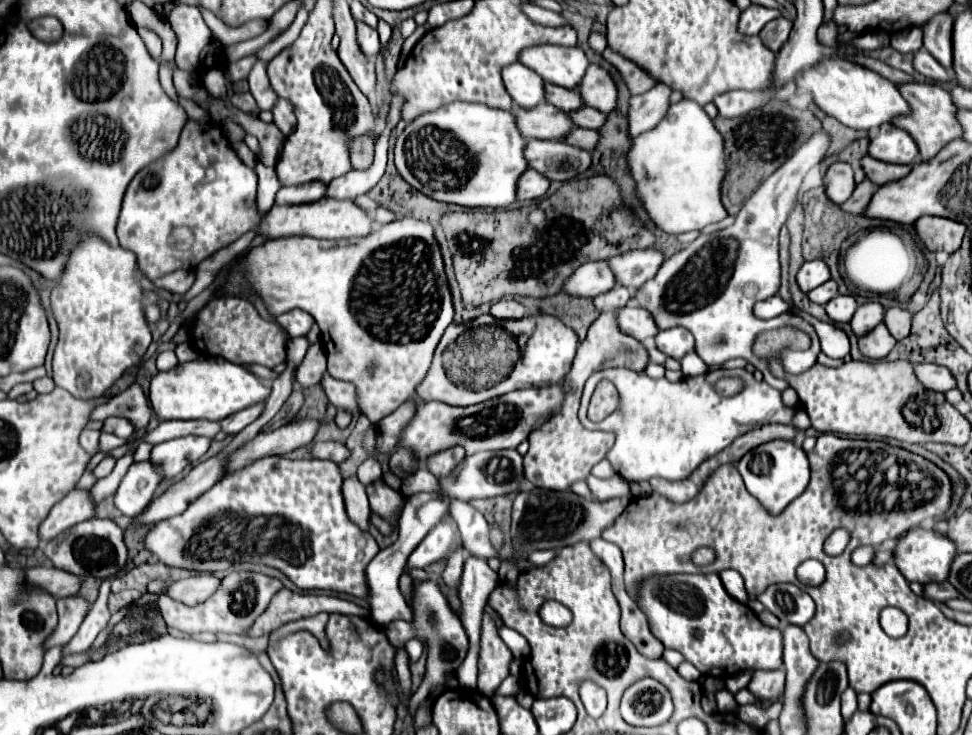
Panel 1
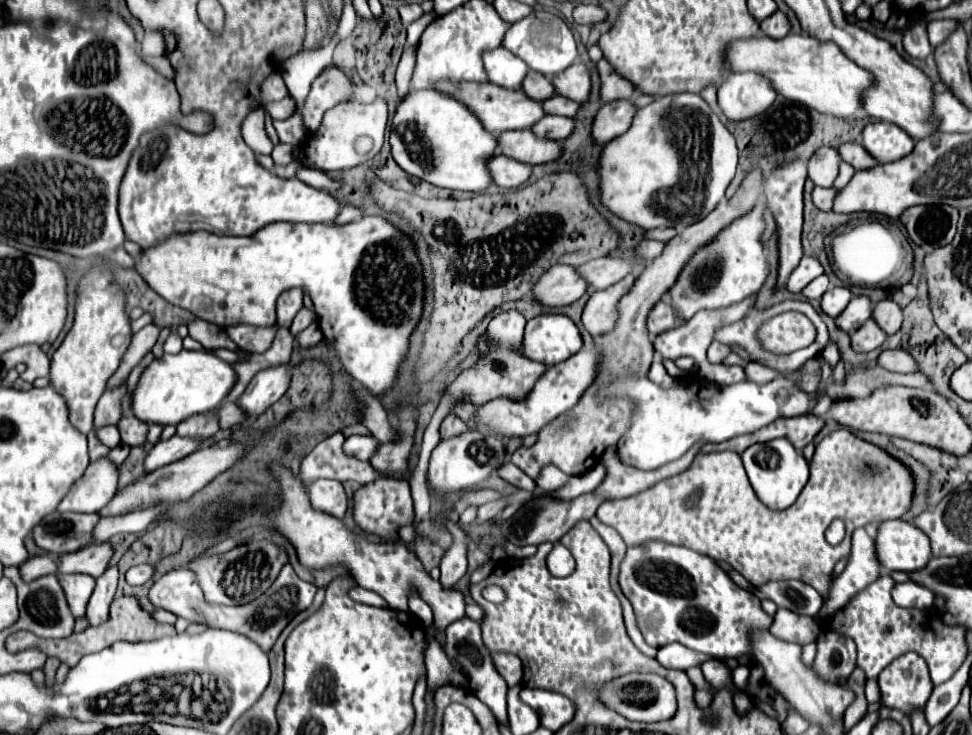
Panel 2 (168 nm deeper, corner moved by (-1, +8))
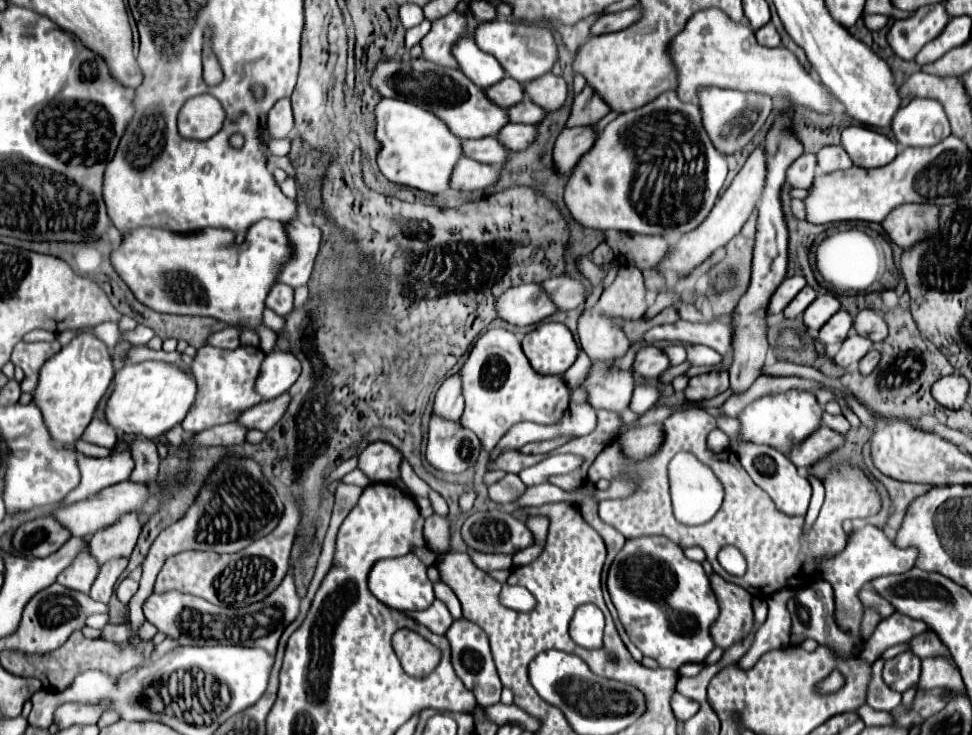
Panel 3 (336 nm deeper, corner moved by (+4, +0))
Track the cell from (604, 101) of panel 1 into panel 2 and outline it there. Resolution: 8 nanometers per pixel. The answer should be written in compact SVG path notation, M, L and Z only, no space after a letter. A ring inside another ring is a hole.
M575 62L553 80L555 90L575 102L585 102L591 92L591 74L583 62Z

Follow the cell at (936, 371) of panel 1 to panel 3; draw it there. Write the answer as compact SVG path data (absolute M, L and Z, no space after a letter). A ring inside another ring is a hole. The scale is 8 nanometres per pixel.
M876 350L868 352L868 356L864 356L864 360L860 360L860 368L858 368L860 374L870 374L876 368L878 360L880 360L880 354Z

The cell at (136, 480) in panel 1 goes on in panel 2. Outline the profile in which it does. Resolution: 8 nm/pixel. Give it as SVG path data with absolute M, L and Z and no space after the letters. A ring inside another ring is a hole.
M173 436L165 442L157 442L143 460L143 468L145 468L143 474L149 474L161 466L173 464L173 462L189 456L191 452L195 452L199 448L199 444L201 442L197 442L197 440L189 440L189 438L181 438L181 436Z

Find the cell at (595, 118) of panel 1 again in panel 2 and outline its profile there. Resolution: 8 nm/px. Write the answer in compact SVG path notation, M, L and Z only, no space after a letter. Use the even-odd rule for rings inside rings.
M553 96L549 100L543 102L543 108L547 114L557 114L557 116L569 116L575 118L575 114L579 112L579 104L573 100L567 100L565 96Z

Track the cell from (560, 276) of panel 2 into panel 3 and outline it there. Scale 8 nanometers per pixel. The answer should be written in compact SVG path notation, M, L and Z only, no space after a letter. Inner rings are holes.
M538 284L514 286L496 298L498 318L518 328L534 326L554 312L554 302Z

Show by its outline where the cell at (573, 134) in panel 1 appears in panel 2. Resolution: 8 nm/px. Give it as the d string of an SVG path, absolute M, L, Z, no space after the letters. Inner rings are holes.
M545 116L539 120L531 130L539 134L541 138L553 138L553 140L565 140L567 136L573 134L575 120L571 118L561 118L561 116Z

